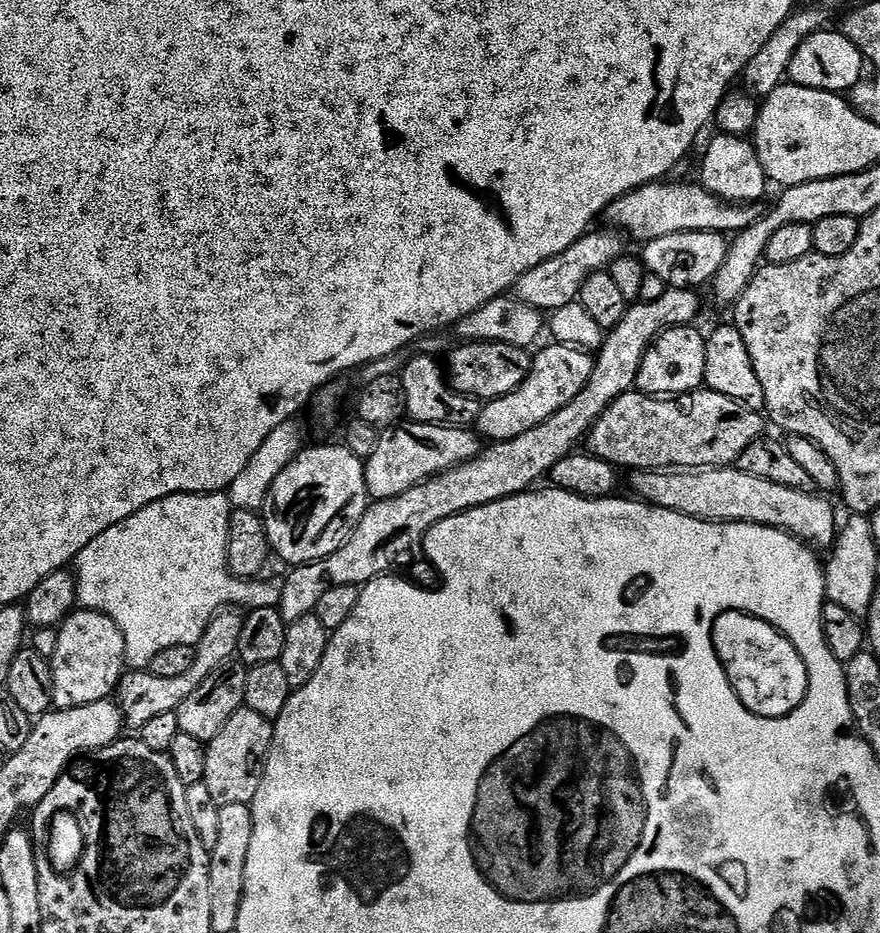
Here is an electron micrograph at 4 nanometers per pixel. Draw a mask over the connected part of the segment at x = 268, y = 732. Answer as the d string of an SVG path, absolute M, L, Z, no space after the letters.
M242 707L236 711L234 718L218 730L218 738L206 744L206 774L204 785L210 790L214 802L218 805L251 805L258 786L262 786L262 774L272 745L273 721L254 714L254 710Z

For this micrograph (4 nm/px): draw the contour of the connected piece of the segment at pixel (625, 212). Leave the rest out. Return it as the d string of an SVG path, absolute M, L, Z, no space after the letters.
M653 182L626 193L608 207L606 220L616 230L623 230L629 237L647 242L654 238L666 238L666 234L683 232L723 232L735 234L754 226L761 218L762 208L755 204L732 204L729 200L710 194L699 182Z

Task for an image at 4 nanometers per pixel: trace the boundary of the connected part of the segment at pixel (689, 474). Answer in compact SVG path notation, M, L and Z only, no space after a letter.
M739 467L701 468L699 470L657 470L646 468L636 470L627 477L626 484L632 487L631 495L655 508L674 510L678 514L693 516L699 520L718 520L726 522L750 522L771 528L781 528L791 536L797 536L813 549L831 549L836 542L838 520L832 509L831 499L812 492L790 490L746 474Z

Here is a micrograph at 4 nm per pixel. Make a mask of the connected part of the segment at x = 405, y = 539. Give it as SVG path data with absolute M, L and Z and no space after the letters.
M671 286L663 290L665 292L657 300L645 299L633 303L626 318L622 318L622 322L603 337L604 345L600 353L597 351L594 356L590 382L586 382L586 386L582 386L582 394L578 394L574 402L562 406L558 414L546 418L546 422L534 426L534 430L518 434L518 438L489 443L470 462L431 476L418 486L406 490L406 494L369 503L362 522L358 522L350 538L337 552L312 564L293 567L280 584L282 598L278 607L284 623L290 625L298 622L298 618L313 615L318 598L322 598L322 594L334 586L363 586L371 580L377 580L379 576L400 570L396 568L410 567L416 560L416 552L418 556L421 551L424 536L438 522L456 516L459 512L516 496L539 485L536 483L551 473L555 463L562 462L562 458L581 447L588 431L608 409L610 402L635 389L638 370L648 347L668 328L697 323L696 319L700 316L699 291Z

